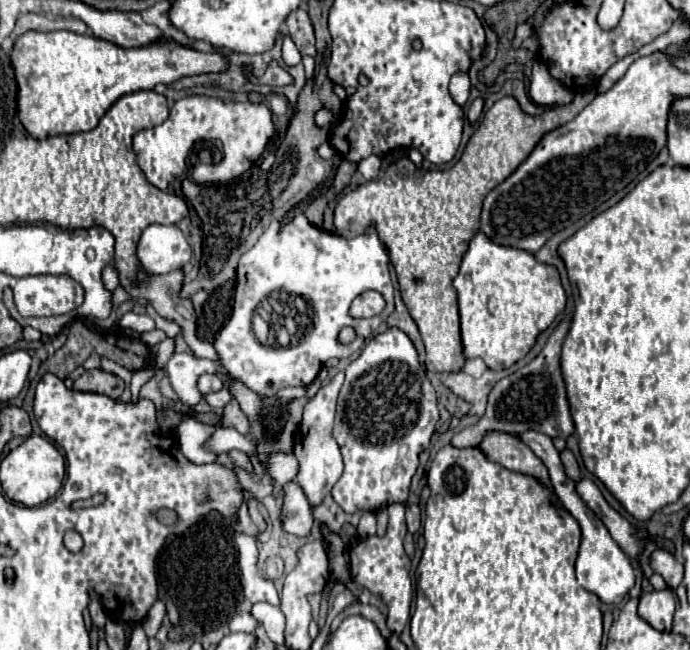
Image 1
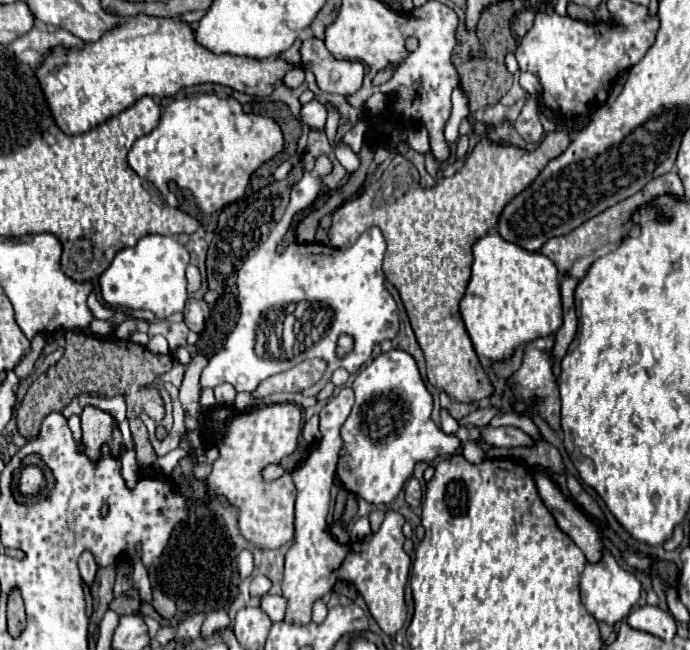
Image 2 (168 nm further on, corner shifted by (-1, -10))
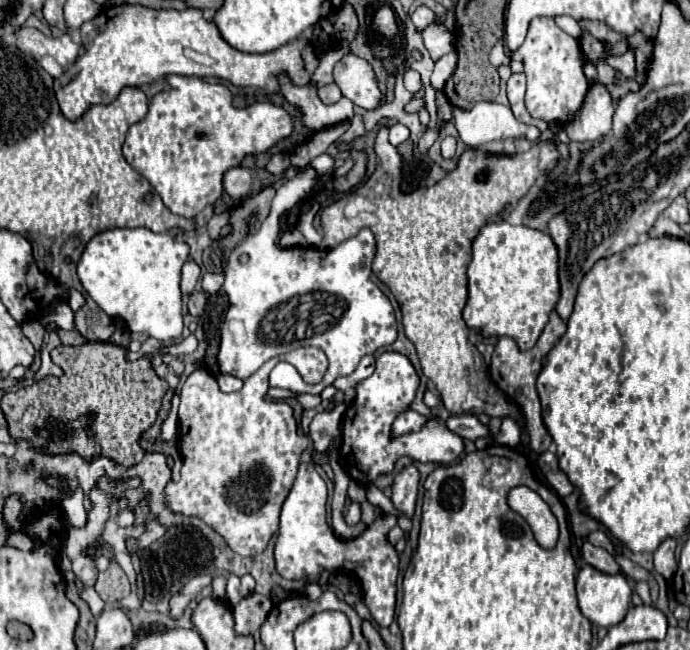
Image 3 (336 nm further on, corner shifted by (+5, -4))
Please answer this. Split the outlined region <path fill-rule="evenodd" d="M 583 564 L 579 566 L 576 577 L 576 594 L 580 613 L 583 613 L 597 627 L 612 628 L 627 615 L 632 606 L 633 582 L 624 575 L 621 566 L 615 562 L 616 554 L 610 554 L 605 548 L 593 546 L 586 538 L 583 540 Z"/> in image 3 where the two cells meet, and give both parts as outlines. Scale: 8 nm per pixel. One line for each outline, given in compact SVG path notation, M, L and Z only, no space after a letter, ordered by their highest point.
M586 538L583 540L582 550L580 555L583 554L583 564L591 565L592 568L596 568L599 572L605 574L619 574L624 573L621 570L621 566L615 562L616 554L610 554L605 548L599 548L593 546L591 542L587 541Z
M581 564L576 577L576 594L580 613L583 613L592 624L597 627L612 628L627 615L627 611L632 606L631 598L633 582L624 575L605 574L591 565Z

